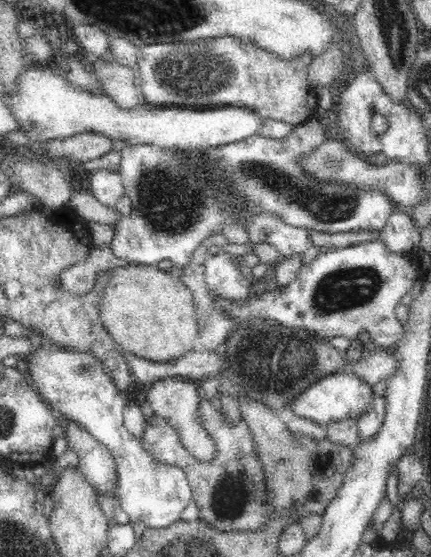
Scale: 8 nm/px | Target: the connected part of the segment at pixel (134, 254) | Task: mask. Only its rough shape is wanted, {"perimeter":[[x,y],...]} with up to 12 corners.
{"perimeter":[[312,116],[184,154],[127,144],[122,260],[186,268],[207,237],[271,212],[313,232],[380,232],[378,190],[312,179]]}

